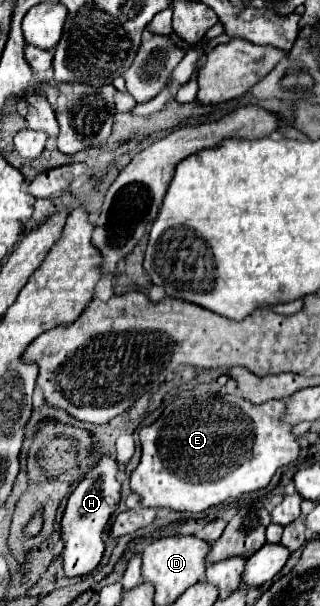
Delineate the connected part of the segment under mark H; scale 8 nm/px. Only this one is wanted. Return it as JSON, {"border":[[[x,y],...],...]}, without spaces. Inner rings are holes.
{"border":[[[103,456],[87,474],[85,478],[77,484],[77,488],[71,492],[67,500],[67,508],[61,520],[63,528],[63,540],[65,540],[65,550],[63,550],[63,568],[65,576],[75,578],[75,576],[87,576],[97,568],[97,564],[103,558],[105,544],[101,540],[101,534],[107,526],[109,516],[113,514],[115,506],[119,504],[119,492],[121,484],[117,480],[119,466],[111,456]]]}

